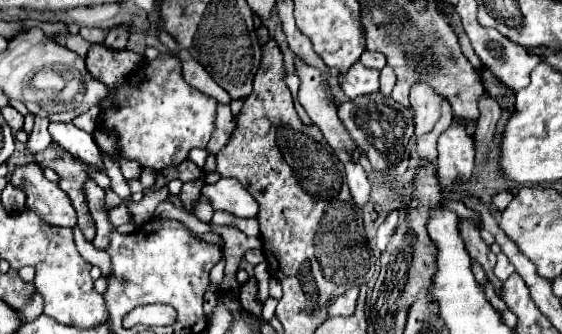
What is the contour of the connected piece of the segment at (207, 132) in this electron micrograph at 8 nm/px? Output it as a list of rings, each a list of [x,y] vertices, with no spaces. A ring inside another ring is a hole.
[[[159,55],[155,61],[143,63],[117,91],[119,107],[107,111],[103,125],[119,133],[119,147],[123,157],[137,159],[141,167],[155,171],[167,165],[179,165],[187,159],[193,147],[205,149],[215,131],[217,101],[191,89],[183,81],[183,71],[173,55]]]

